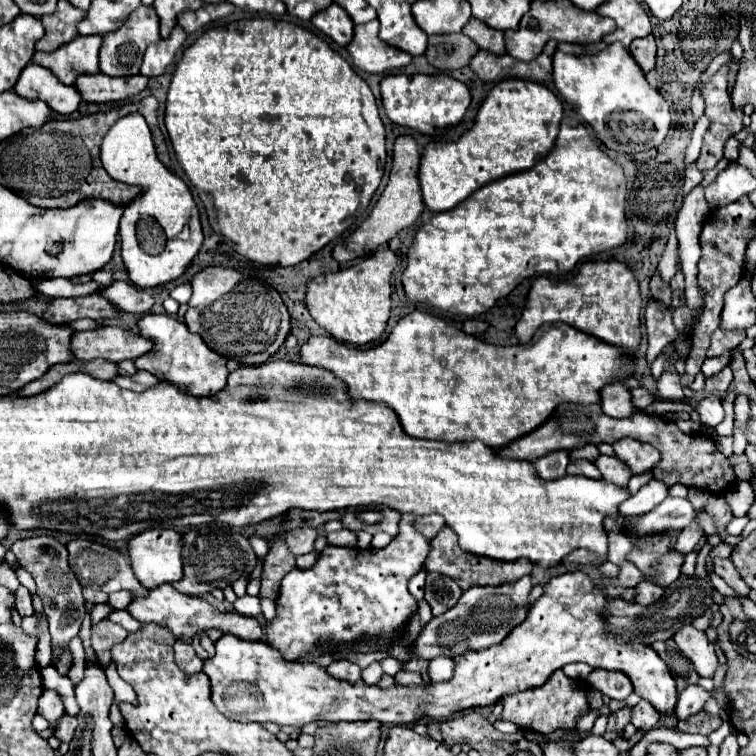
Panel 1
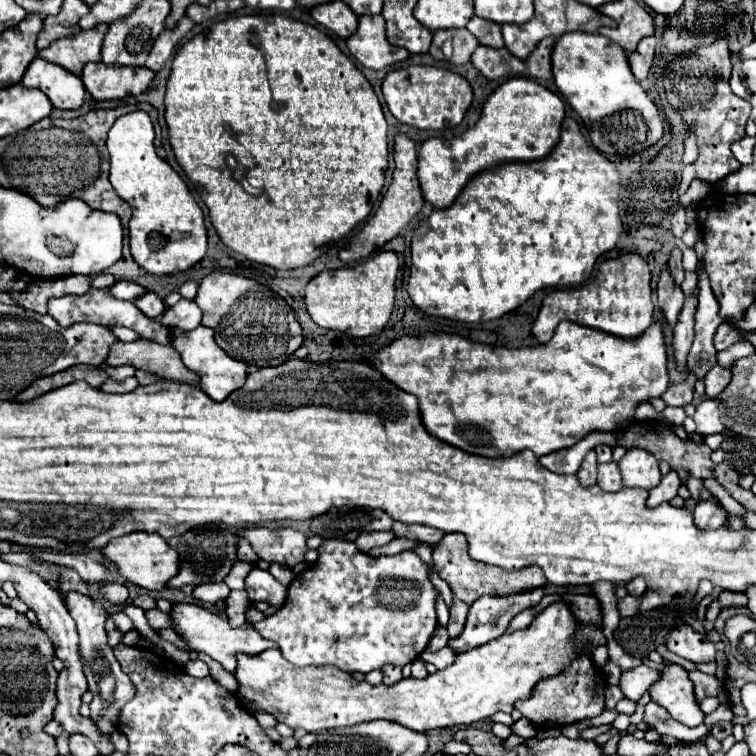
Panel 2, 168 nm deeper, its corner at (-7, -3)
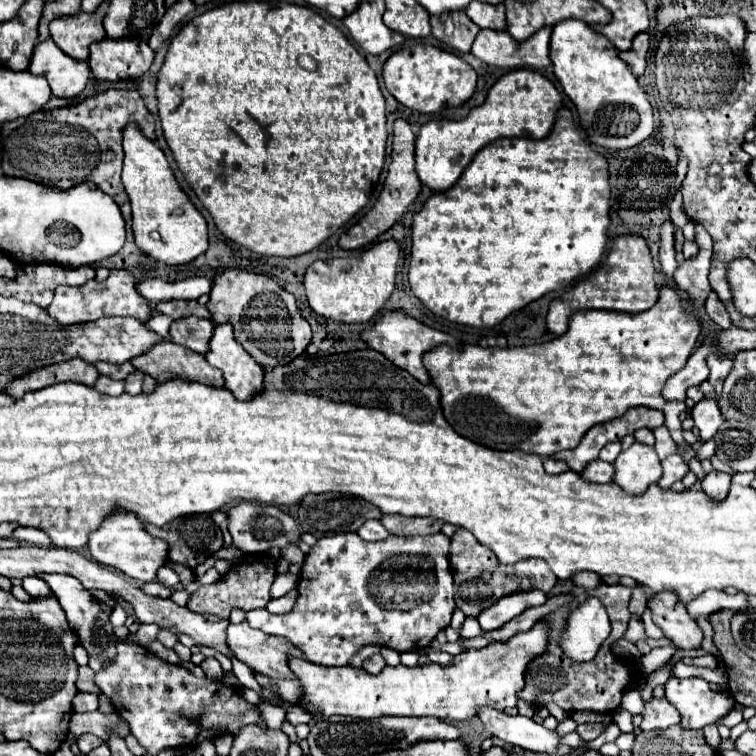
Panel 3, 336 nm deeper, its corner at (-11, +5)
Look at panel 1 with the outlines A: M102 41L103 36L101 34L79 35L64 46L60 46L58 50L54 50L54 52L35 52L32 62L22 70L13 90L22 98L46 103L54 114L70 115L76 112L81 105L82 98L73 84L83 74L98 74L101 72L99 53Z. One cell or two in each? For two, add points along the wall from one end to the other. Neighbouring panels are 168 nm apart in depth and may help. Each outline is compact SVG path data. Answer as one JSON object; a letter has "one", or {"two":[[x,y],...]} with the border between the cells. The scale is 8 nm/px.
{"A":{"two":[[32,63],[38,63],[46,67],[60,81],[67,85],[72,85]]}}

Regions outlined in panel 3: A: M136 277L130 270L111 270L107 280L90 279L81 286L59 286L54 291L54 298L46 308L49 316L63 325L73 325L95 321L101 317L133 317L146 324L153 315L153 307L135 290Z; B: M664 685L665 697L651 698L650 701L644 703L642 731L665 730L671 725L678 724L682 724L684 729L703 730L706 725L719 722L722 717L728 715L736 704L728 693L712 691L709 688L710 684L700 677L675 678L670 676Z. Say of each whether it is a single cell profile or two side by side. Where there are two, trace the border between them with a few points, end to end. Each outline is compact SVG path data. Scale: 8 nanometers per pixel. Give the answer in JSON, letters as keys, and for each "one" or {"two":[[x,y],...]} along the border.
{"A":"one","B":{"two":[[666,697],[666,700],[679,713],[680,723]]}}

